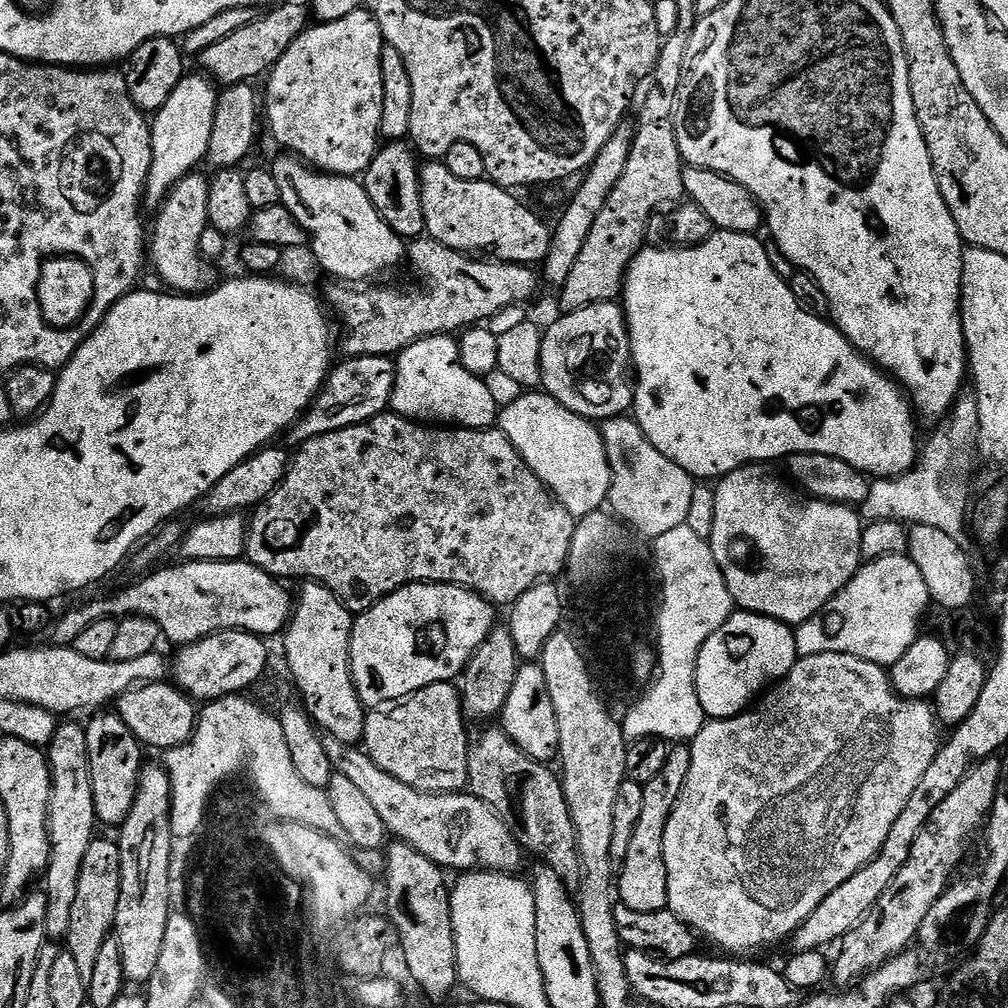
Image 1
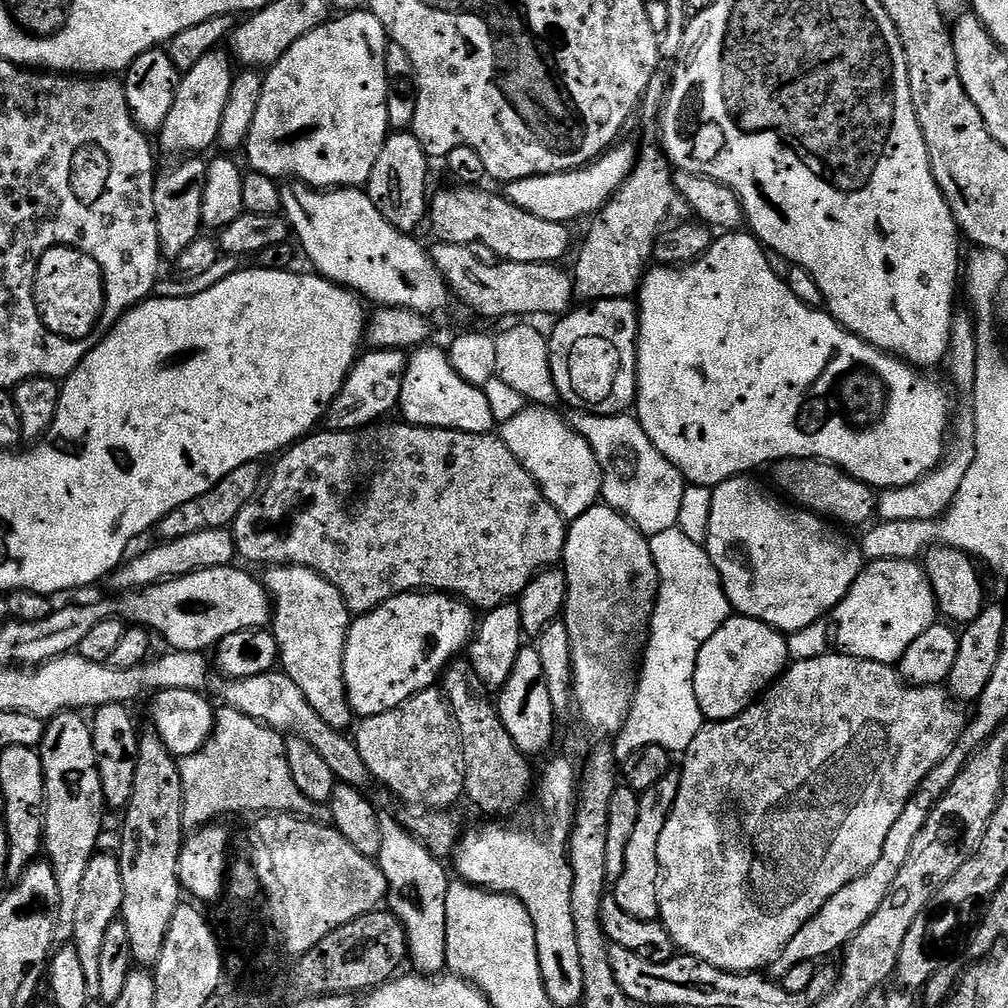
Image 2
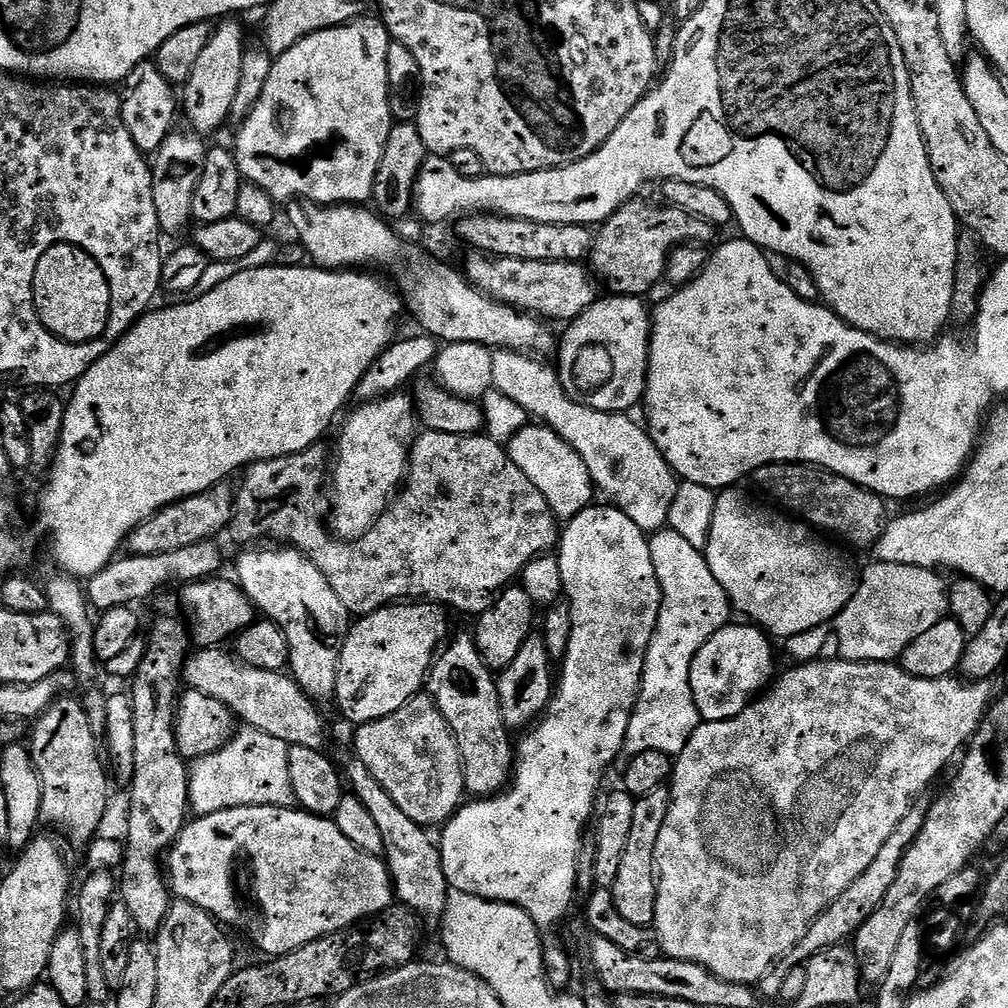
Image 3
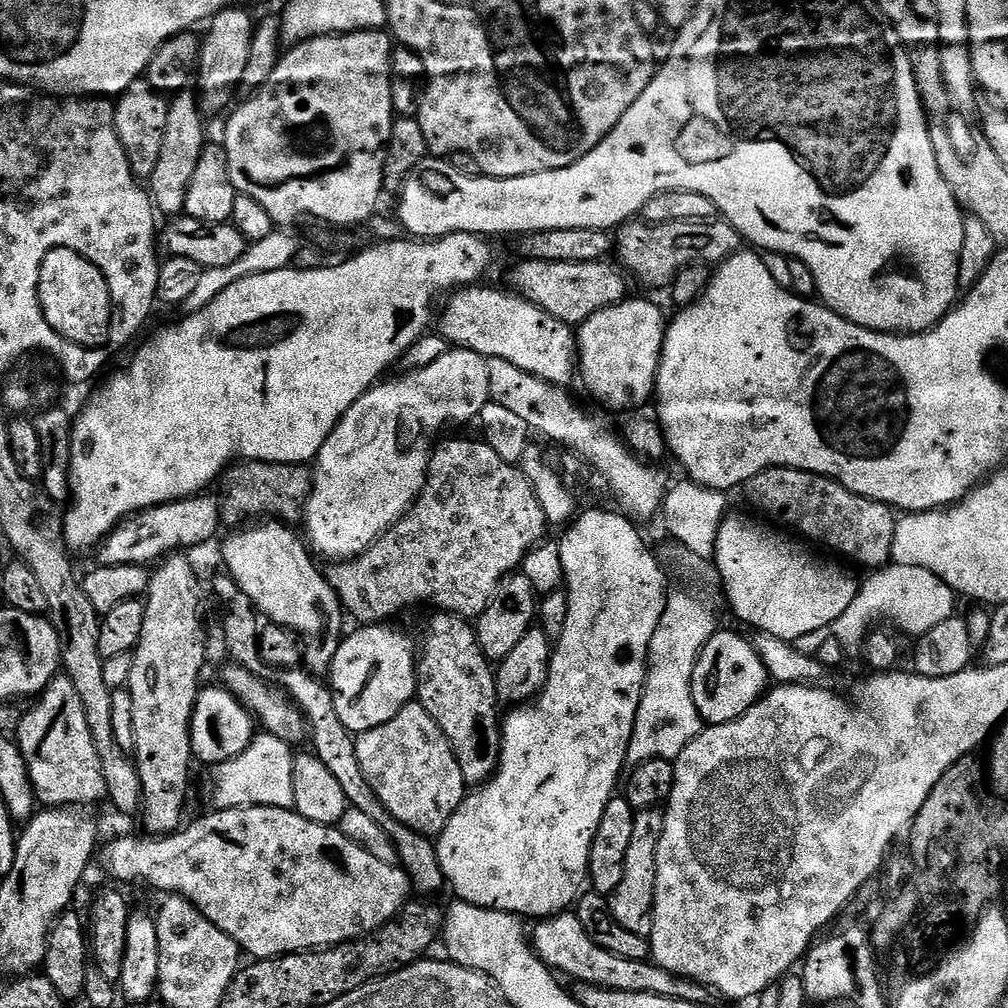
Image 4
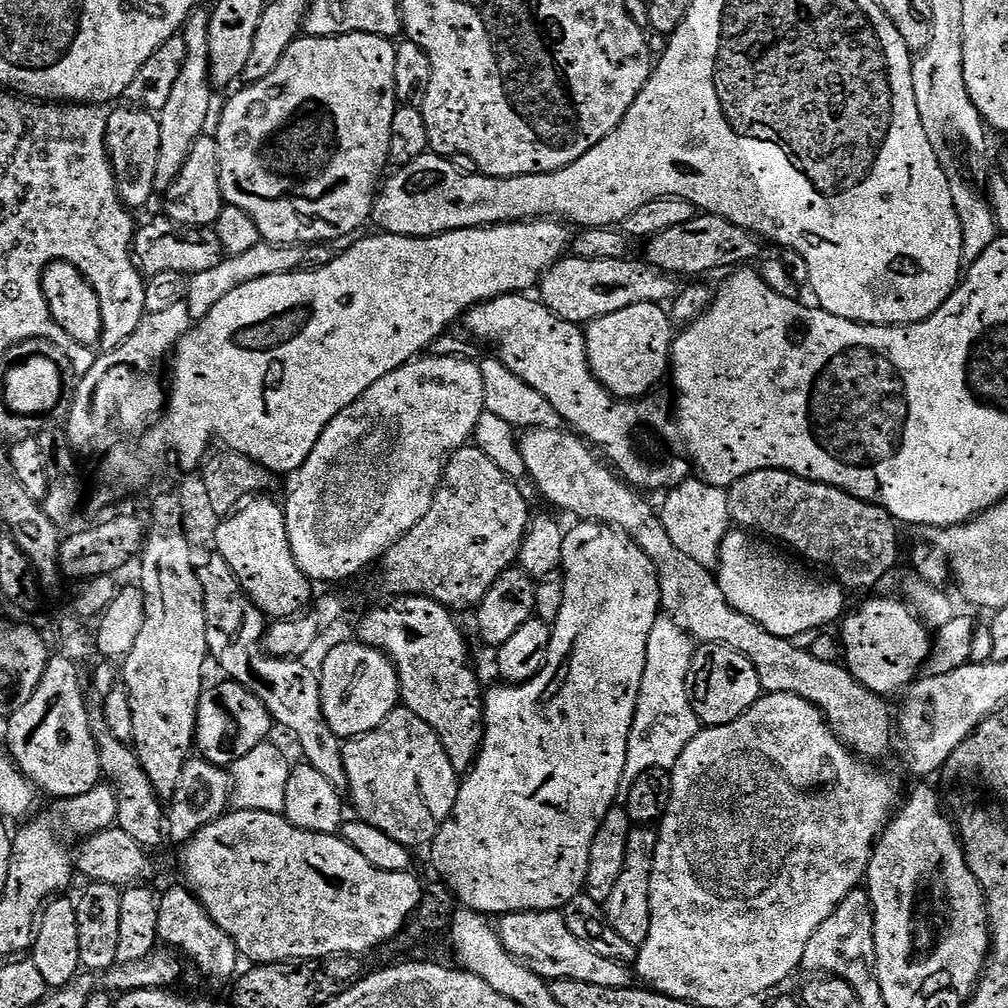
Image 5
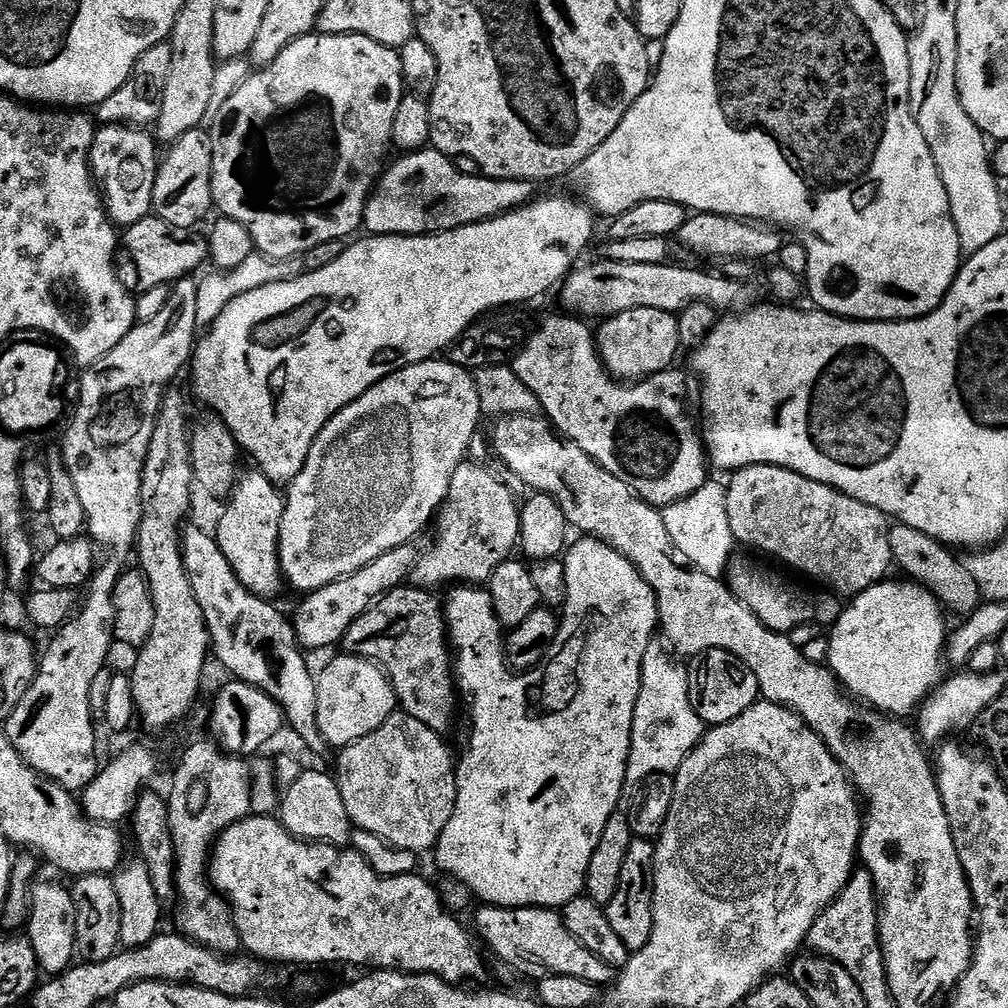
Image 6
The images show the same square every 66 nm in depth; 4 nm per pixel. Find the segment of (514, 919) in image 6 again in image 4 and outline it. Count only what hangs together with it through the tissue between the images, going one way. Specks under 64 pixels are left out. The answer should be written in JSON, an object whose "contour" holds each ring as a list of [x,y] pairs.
{"contour":[[[575,911],[558,912],[555,916],[540,918],[535,921],[536,929],[531,929],[530,943],[536,956],[557,974],[565,972],[573,976],[573,981],[581,984],[593,984],[599,988],[610,990],[634,990],[673,996],[703,1005],[703,1000],[710,996],[709,989],[703,984],[696,984],[682,976],[675,976],[648,960],[631,960],[618,958],[618,954],[610,954],[610,950],[602,950],[586,930],[582,930],[582,922],[578,922]]]}

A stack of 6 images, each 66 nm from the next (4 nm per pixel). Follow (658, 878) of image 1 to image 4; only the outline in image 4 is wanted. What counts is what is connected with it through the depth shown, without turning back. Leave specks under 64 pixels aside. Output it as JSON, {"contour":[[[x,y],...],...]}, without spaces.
{"contour":[[[659,807],[641,808],[634,818],[634,830],[630,837],[630,847],[626,850],[626,866],[622,870],[622,882],[610,897],[612,917],[626,930],[639,936],[651,937],[652,903],[654,902],[654,882],[656,881],[656,855],[658,842],[662,838],[664,814]]]}

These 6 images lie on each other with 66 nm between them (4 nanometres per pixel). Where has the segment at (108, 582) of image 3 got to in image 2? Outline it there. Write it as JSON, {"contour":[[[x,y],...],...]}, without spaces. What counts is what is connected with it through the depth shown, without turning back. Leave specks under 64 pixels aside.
{"contour":[[[228,528],[198,530],[198,534],[190,534],[186,538],[156,542],[153,548],[134,556],[125,559],[124,563],[112,573],[110,583],[113,593],[123,594],[136,588],[148,588],[151,584],[161,584],[163,580],[173,580],[175,576],[185,576],[198,570],[226,568],[237,559],[236,543]]]}

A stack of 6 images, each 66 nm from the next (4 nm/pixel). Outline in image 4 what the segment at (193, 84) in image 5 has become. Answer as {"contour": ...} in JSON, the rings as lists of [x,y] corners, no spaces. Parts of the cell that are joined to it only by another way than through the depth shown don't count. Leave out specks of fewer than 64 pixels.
{"contour":[[[185,90],[171,97],[166,114],[166,138],[162,138],[162,150],[158,154],[158,163],[154,165],[154,174],[150,178],[150,195],[157,213],[165,217],[176,218],[184,211],[186,190],[190,178],[206,147],[206,116],[200,107],[197,93]]]}

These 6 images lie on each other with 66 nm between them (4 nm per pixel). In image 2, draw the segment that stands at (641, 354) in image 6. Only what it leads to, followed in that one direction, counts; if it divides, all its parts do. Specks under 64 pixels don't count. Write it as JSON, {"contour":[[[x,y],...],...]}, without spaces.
{"contour":[[[631,299],[597,300],[573,307],[555,321],[556,329],[548,336],[550,370],[557,397],[577,413],[593,416],[619,416],[636,402],[636,334],[640,331],[638,308]]]}

